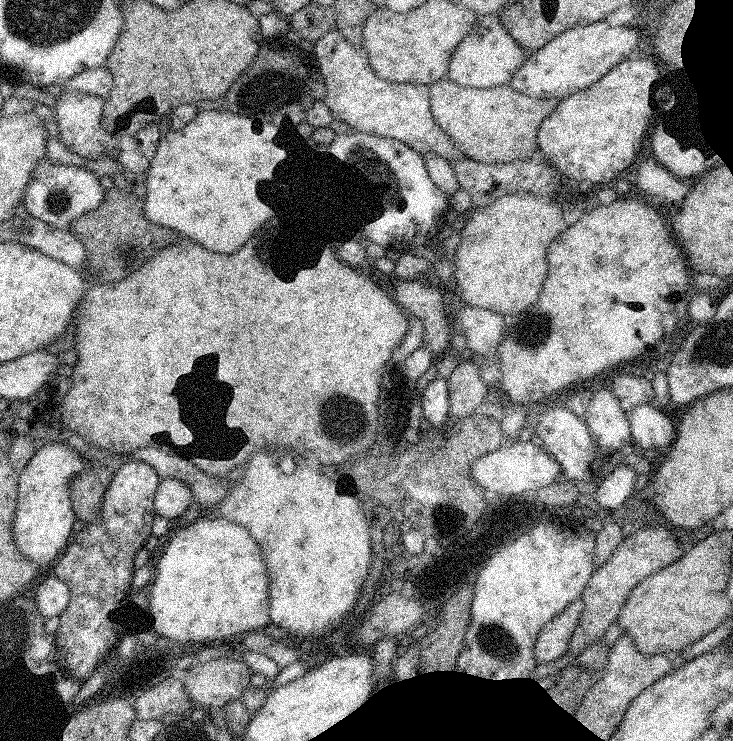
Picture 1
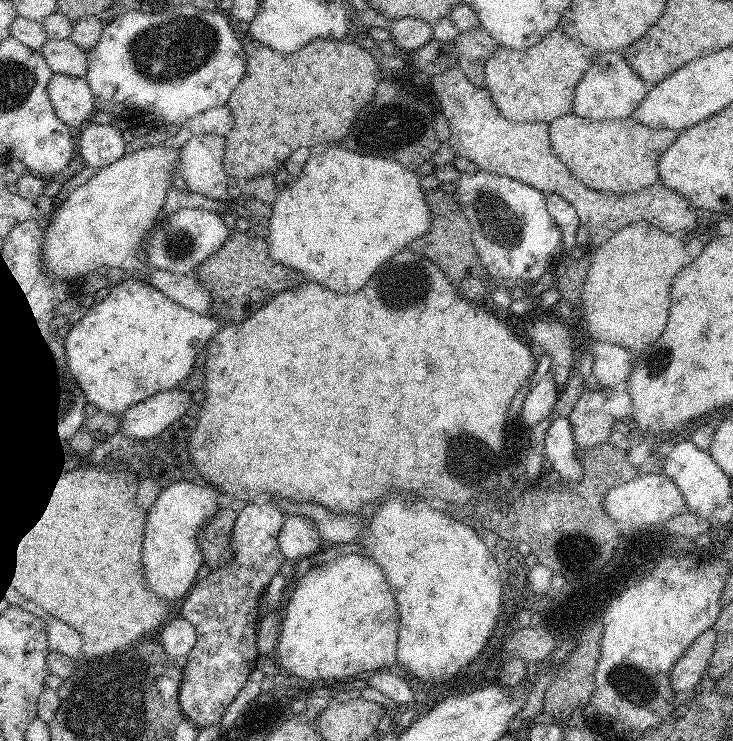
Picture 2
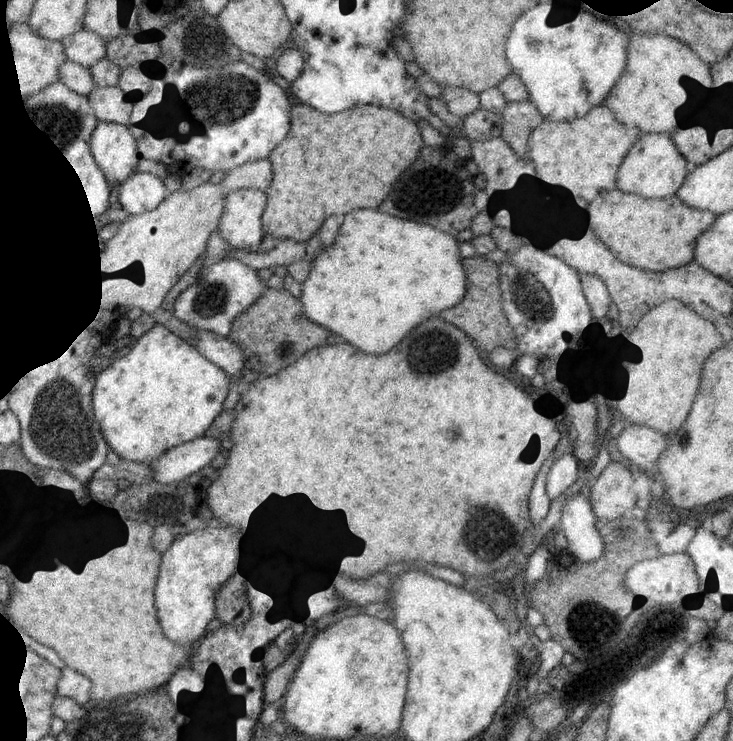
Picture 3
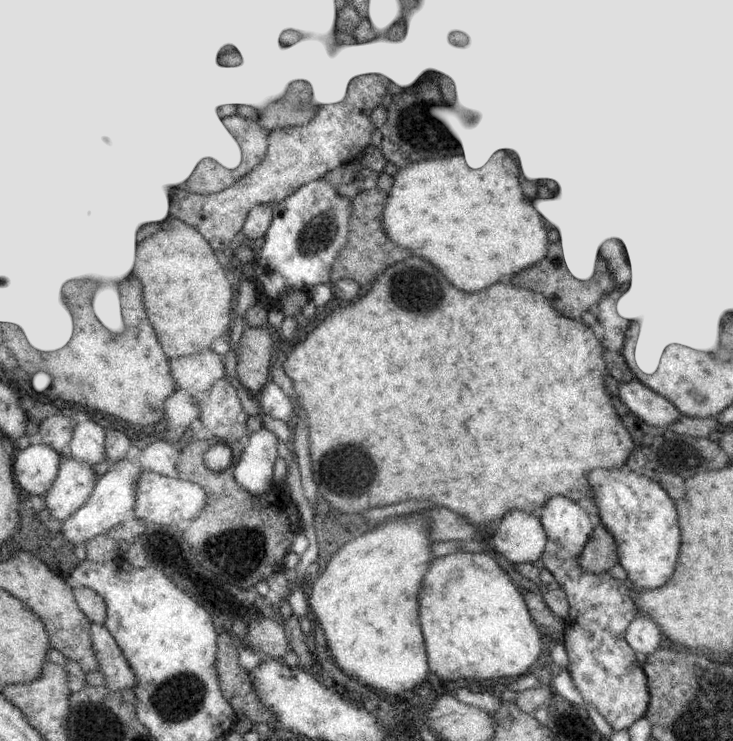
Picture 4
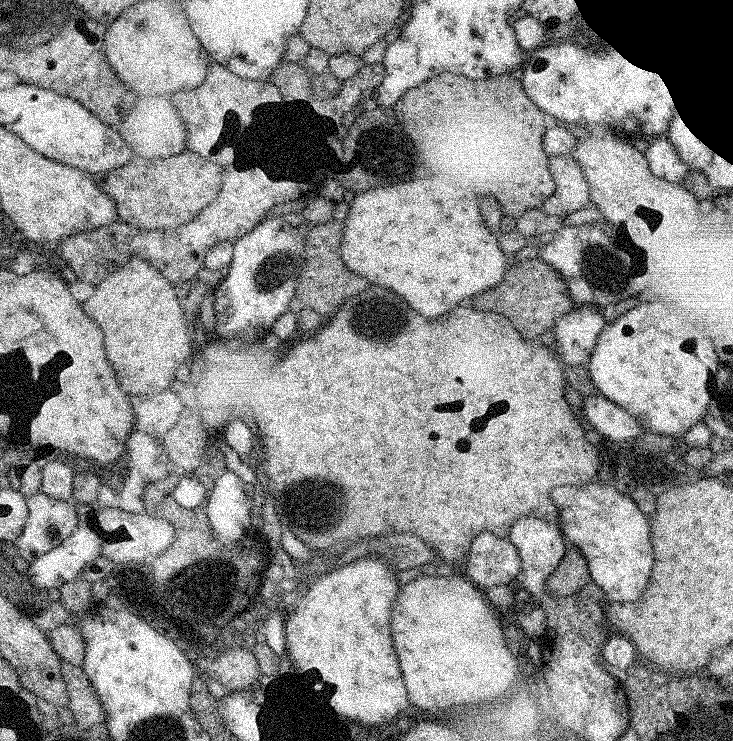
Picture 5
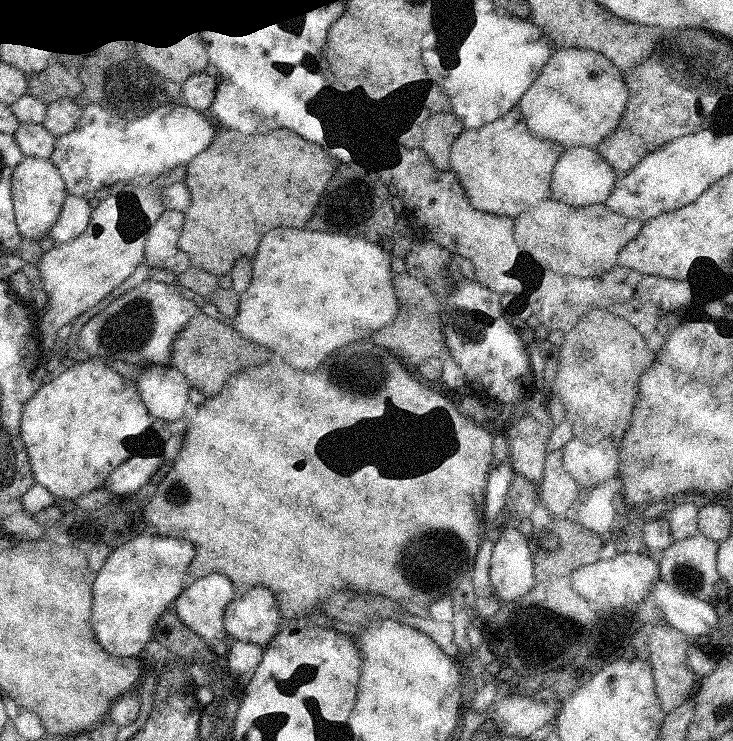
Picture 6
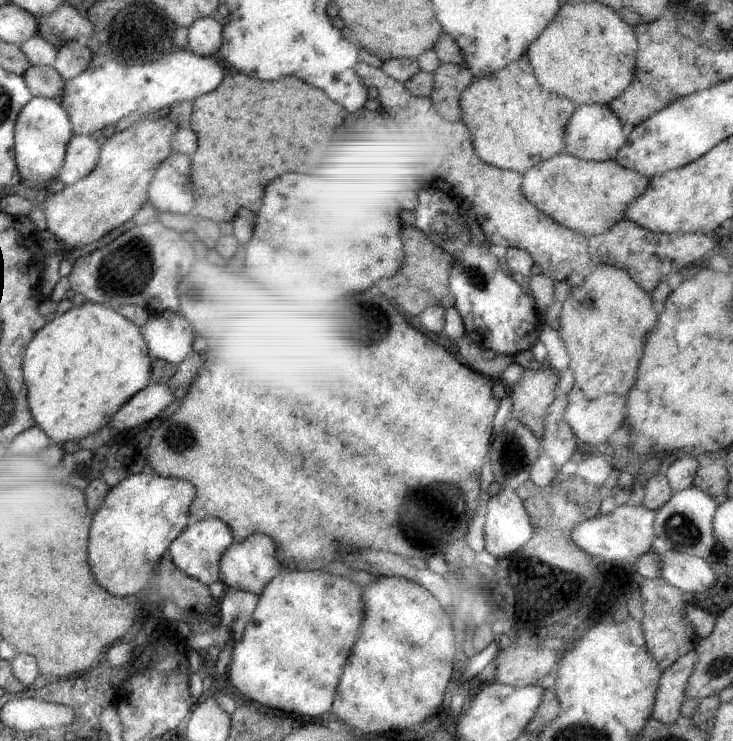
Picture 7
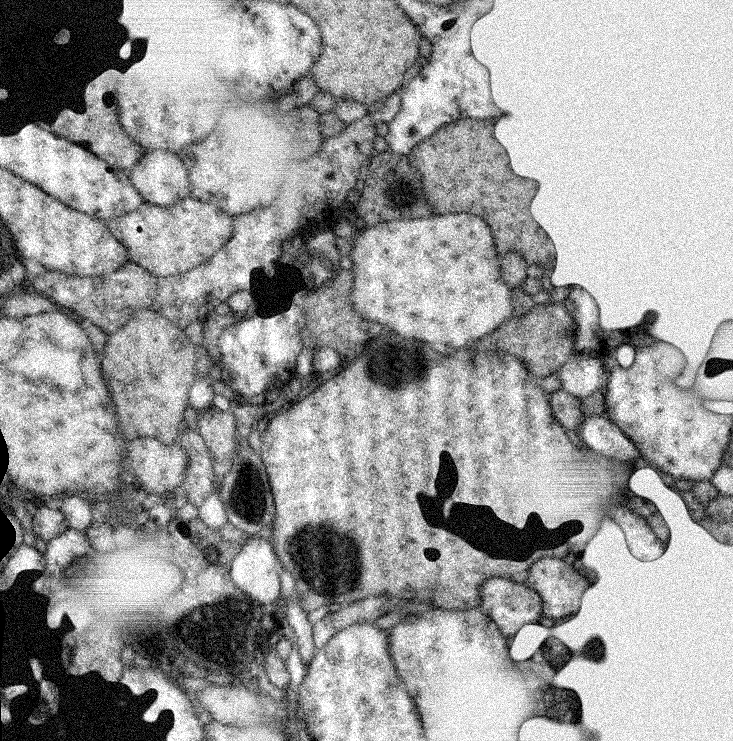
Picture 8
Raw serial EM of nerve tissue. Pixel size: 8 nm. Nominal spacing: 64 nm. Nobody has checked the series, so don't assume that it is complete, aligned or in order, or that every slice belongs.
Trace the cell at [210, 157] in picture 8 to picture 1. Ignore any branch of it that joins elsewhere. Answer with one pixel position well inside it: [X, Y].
[417, 47]

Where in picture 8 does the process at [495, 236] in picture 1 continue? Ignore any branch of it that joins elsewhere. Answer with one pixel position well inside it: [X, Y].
[149, 364]

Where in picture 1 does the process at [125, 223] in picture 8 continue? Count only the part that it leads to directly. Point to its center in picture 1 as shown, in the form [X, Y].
[493, 125]

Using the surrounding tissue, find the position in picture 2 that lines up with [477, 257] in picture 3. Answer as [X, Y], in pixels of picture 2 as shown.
[445, 189]

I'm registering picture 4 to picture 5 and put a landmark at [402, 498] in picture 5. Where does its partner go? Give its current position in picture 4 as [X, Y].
[429, 471]

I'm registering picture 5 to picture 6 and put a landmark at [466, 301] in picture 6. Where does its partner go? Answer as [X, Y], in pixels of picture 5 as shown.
[266, 251]

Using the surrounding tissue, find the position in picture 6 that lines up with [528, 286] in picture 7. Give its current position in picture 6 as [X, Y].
[529, 334]

